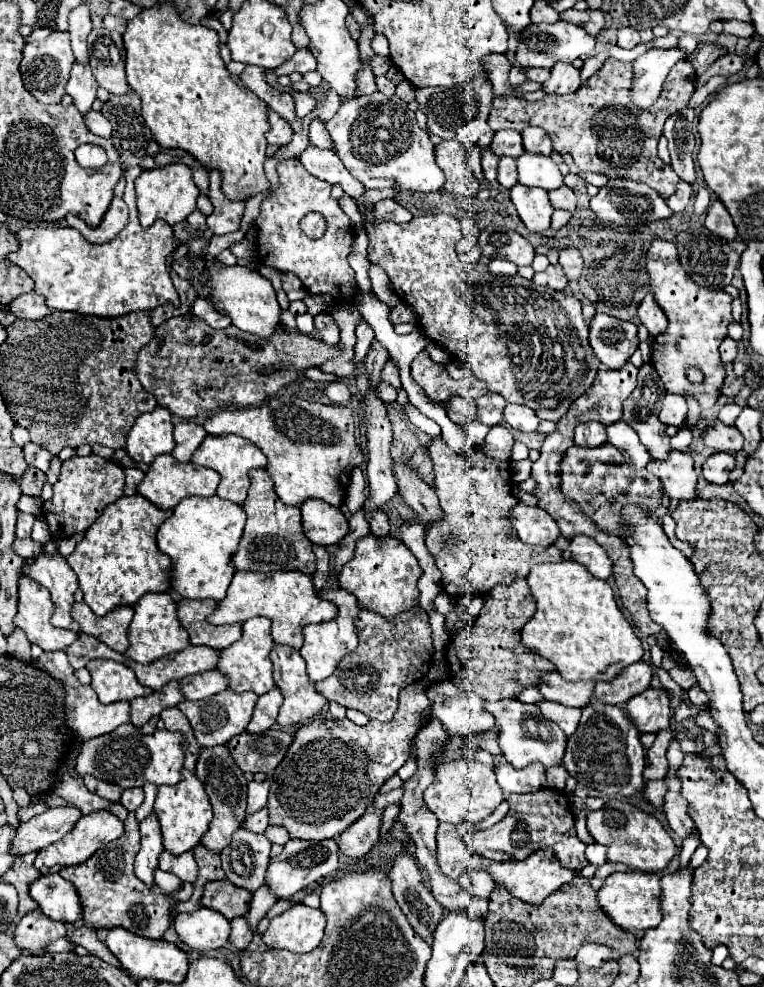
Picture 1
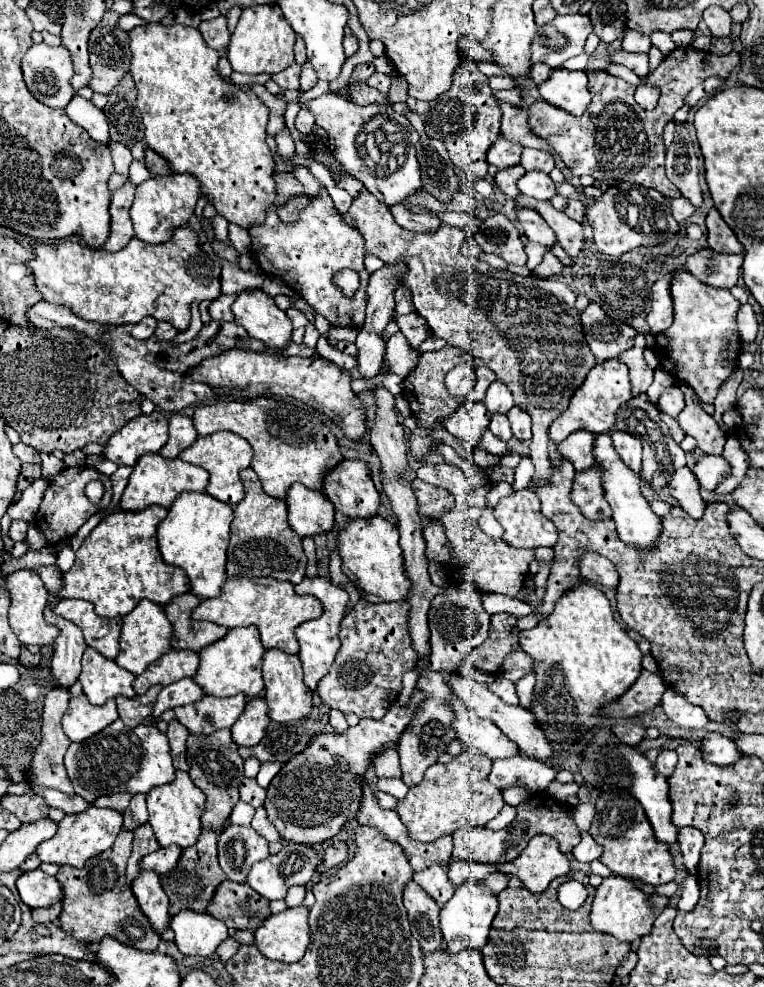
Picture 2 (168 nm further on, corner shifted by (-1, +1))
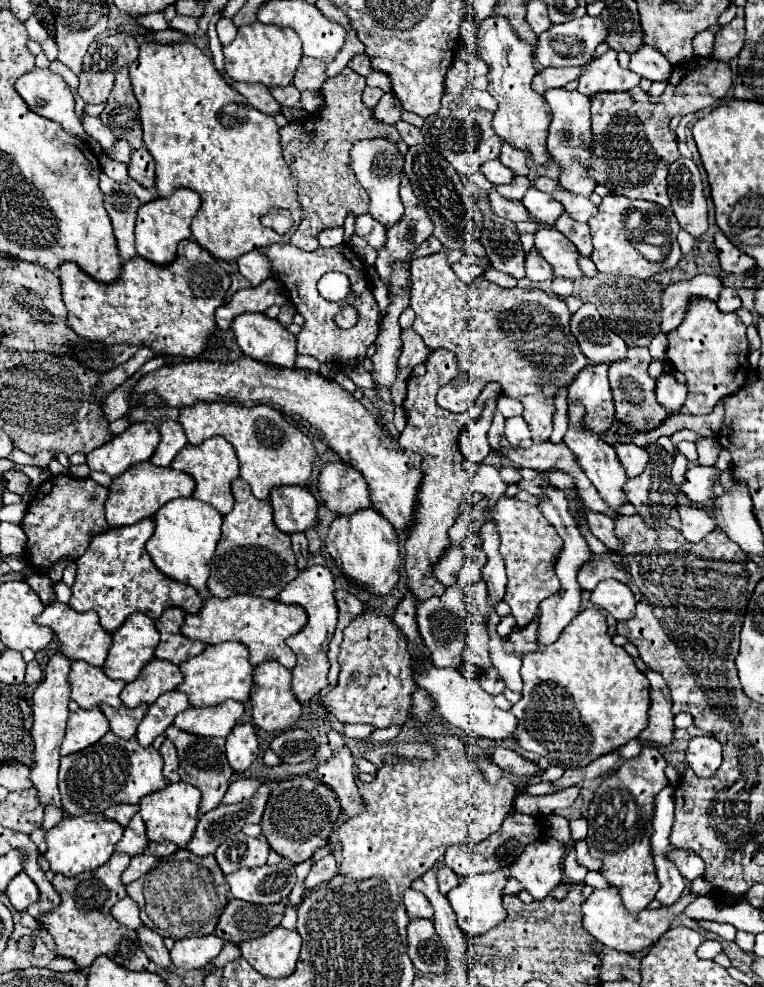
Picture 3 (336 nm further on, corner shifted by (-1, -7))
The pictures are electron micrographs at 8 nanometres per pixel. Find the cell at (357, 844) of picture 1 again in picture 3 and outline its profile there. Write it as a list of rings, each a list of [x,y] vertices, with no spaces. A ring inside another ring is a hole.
[[[329,854],[329,856],[325,856],[325,858],[321,858],[313,864],[313,868],[307,874],[303,886],[305,886],[305,890],[313,890],[315,886],[331,880],[335,874],[337,874],[337,862],[335,862],[333,854]]]

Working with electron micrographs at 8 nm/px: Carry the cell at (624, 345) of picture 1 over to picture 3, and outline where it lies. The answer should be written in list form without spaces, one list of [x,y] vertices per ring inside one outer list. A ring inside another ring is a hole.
[[[583,304],[571,316],[571,334],[591,364],[611,364],[627,354],[625,342],[605,326],[593,304]]]

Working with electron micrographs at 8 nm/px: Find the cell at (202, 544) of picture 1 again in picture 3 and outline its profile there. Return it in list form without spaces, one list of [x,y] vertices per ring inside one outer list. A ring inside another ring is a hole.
[[[175,498],[153,514],[155,532],[147,540],[145,550],[159,572],[167,574],[177,582],[193,586],[197,592],[207,590],[209,562],[215,554],[215,546],[221,538],[221,514],[201,500],[195,498]]]

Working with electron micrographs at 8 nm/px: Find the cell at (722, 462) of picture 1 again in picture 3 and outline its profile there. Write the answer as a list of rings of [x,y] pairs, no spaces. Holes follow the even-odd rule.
[[[689,466],[683,480],[683,492],[691,504],[699,504],[715,498],[715,482],[719,480],[719,470],[715,466]]]

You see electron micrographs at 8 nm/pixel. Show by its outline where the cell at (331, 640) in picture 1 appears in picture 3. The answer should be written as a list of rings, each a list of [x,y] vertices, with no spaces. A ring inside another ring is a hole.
[[[309,566],[305,570],[301,570],[297,574],[295,580],[291,580],[281,594],[277,596],[277,602],[281,604],[299,604],[305,612],[307,612],[307,624],[301,632],[297,632],[295,636],[287,638],[287,646],[295,652],[297,656],[297,666],[291,670],[293,672],[293,680],[291,680],[291,690],[295,694],[295,698],[305,704],[309,702],[315,694],[319,694],[329,682],[327,682],[327,670],[329,670],[329,662],[327,662],[327,644],[335,632],[335,624],[337,624],[337,604],[333,598],[335,592],[335,582],[333,582],[333,574],[325,568],[325,566]]]

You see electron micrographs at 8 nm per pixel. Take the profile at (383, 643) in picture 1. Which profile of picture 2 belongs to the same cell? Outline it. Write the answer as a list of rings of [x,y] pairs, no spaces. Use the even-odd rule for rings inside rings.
[[[359,600],[343,618],[339,638],[341,648],[329,674],[319,682],[317,694],[329,708],[381,720],[403,688],[403,674],[413,670],[419,660],[409,634],[407,602],[371,604]]]

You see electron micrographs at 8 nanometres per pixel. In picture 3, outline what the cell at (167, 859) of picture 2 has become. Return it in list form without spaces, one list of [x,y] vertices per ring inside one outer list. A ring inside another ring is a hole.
[[[143,854],[143,856],[131,858],[129,868],[121,874],[121,882],[123,882],[123,884],[129,884],[129,882],[133,882],[133,880],[145,876],[151,868],[157,866],[157,860],[159,860],[159,858],[155,858],[155,856],[151,856],[151,854]]]

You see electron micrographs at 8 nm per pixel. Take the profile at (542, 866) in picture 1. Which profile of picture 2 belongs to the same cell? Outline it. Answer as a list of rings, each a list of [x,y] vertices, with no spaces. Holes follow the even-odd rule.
[[[535,836],[519,858],[497,864],[497,870],[517,876],[529,892],[541,894],[547,890],[551,880],[567,876],[571,872],[571,864],[551,836]]]

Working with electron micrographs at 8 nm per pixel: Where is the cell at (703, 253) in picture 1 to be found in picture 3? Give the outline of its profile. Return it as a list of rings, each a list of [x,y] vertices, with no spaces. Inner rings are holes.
[[[725,286],[721,296],[719,296],[719,300],[717,300],[717,308],[721,312],[735,312],[735,310],[741,308],[741,298],[737,296],[737,292],[733,288]]]

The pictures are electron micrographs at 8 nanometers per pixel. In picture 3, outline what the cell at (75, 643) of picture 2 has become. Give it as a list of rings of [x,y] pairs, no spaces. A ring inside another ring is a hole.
[[[55,654],[47,668],[45,668],[45,680],[41,680],[41,684],[37,686],[35,694],[33,694],[33,728],[31,728],[31,736],[33,736],[33,756],[35,762],[31,764],[31,774],[29,780],[33,782],[33,788],[37,790],[39,802],[45,806],[57,806],[61,808],[61,796],[57,790],[57,770],[59,770],[59,746],[61,740],[65,736],[65,724],[69,718],[69,682],[67,682],[67,674],[71,670],[71,660],[67,660],[63,654]]]

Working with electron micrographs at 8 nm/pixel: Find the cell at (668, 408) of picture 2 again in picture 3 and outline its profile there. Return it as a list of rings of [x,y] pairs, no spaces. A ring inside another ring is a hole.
[[[663,372],[657,378],[657,402],[663,408],[669,408],[669,410],[681,408],[685,396],[687,396],[687,386],[677,382],[677,378],[671,372]]]

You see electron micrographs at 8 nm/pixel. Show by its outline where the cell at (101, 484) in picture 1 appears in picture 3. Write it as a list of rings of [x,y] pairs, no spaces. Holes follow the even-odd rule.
[[[51,476],[35,492],[33,500],[27,506],[27,512],[21,520],[21,528],[27,536],[27,546],[23,552],[25,562],[35,572],[45,572],[53,568],[55,562],[69,558],[77,560],[89,548],[93,536],[109,530],[105,522],[103,504],[109,490],[91,478],[73,478],[73,476]]]

